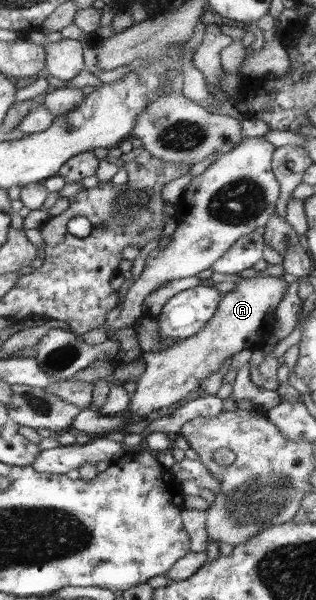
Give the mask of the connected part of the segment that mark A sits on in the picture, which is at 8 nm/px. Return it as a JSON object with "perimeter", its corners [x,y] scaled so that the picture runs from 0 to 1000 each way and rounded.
{"perimeter":[[[892,460],[766,465],[741,483],[709,490],[693,517],[611,562],[566,567],[516,585],[449,585],[462,613],[434,633],[430,652],[411,660],[405,680],[386,687],[402,697],[462,698],[487,683],[538,677],[576,667],[604,650],[633,645],[636,633],[684,620],[737,590],[791,578],[826,580],[854,563],[867,540],[867,520],[899,497],[915,473]]]}

